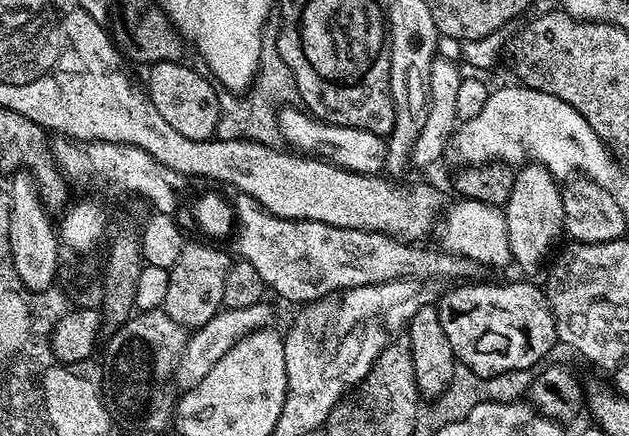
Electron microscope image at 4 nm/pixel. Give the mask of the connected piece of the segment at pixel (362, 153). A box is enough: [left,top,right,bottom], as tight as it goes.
[278,106,386,176]

